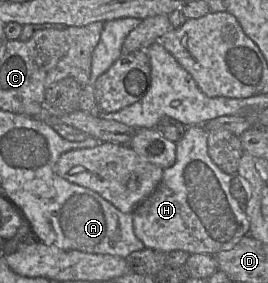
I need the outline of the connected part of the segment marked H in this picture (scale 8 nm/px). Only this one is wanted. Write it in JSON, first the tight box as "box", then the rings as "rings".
{"box":[133,125,250,254],"rings":[[[202,125],[186,128],[183,138],[176,143],[176,162],[165,168],[156,189],[133,211],[133,230],[145,247],[170,252],[183,250],[189,254],[210,254],[232,249],[249,234],[250,222],[230,190],[232,176],[223,172],[208,154],[208,131]]]}

